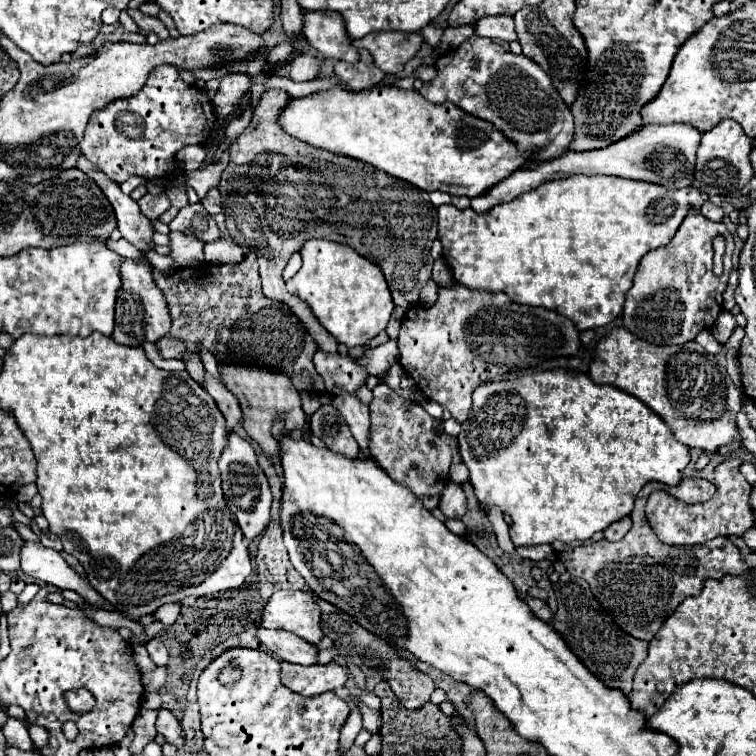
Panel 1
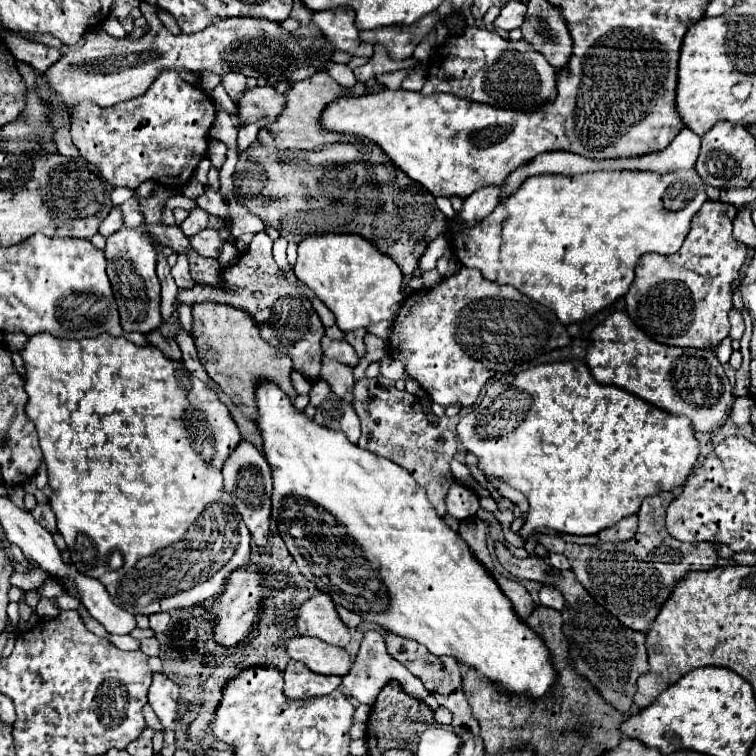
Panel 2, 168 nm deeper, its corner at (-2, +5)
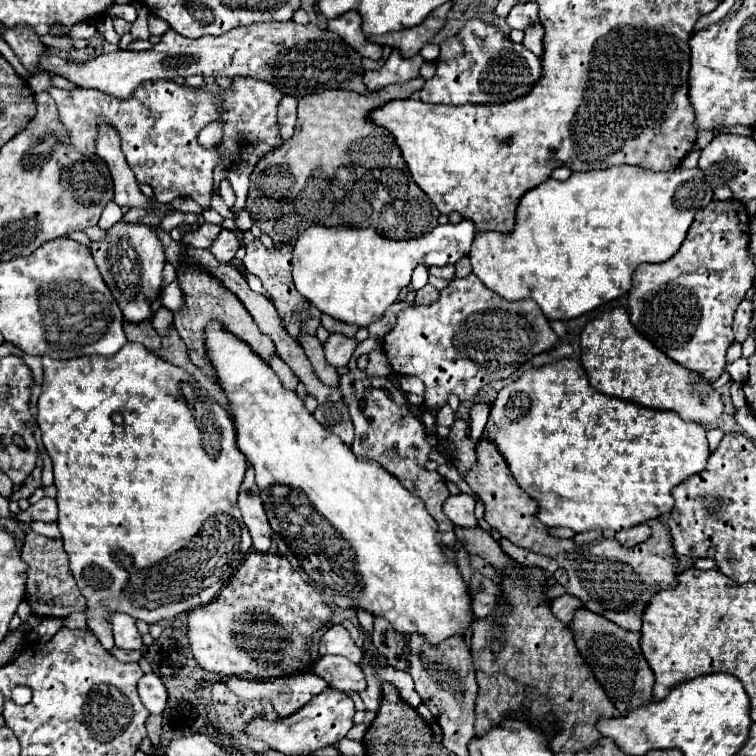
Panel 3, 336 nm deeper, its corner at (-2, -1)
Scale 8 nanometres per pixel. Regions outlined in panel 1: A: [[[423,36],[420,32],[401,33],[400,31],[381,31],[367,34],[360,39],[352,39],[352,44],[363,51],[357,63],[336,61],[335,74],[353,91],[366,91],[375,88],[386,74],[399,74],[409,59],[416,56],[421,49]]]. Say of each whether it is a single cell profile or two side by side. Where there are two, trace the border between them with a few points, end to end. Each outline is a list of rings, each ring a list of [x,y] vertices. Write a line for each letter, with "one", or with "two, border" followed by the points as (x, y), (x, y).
A: two, border (364, 52), (366, 50), (374, 63), (386, 73)

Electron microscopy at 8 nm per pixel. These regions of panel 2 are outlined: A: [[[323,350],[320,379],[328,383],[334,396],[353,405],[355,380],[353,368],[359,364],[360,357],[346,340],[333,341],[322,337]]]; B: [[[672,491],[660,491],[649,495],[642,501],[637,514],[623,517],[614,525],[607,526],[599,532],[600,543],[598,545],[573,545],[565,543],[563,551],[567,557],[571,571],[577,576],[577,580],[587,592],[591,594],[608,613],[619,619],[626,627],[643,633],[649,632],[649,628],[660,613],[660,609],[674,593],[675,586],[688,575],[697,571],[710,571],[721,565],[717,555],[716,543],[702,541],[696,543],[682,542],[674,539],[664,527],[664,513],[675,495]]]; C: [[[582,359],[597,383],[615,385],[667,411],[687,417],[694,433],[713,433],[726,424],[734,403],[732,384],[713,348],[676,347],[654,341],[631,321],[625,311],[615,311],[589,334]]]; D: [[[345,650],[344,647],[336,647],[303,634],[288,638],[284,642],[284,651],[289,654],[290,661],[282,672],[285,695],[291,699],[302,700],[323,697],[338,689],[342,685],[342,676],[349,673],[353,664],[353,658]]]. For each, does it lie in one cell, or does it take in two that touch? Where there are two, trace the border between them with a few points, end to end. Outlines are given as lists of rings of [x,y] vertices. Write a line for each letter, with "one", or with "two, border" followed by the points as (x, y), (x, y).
A: two, border (323, 356), (334, 358), (352, 368)
B: two, border (637, 514), (637, 526), (632, 536), (617, 542), (601, 542)
C: one
D: two, border (290, 659), (299, 660), (317, 672), (339, 674), (341, 676)

